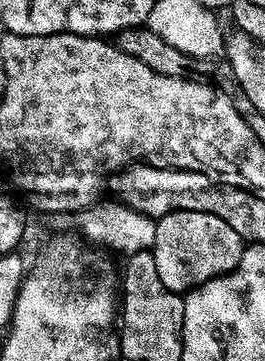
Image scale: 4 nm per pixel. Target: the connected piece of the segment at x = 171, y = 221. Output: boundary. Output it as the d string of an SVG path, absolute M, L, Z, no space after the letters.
M173 211L156 221L156 239L151 251L160 281L166 289L184 295L200 284L232 271L239 264L246 242L232 225L210 213Z

